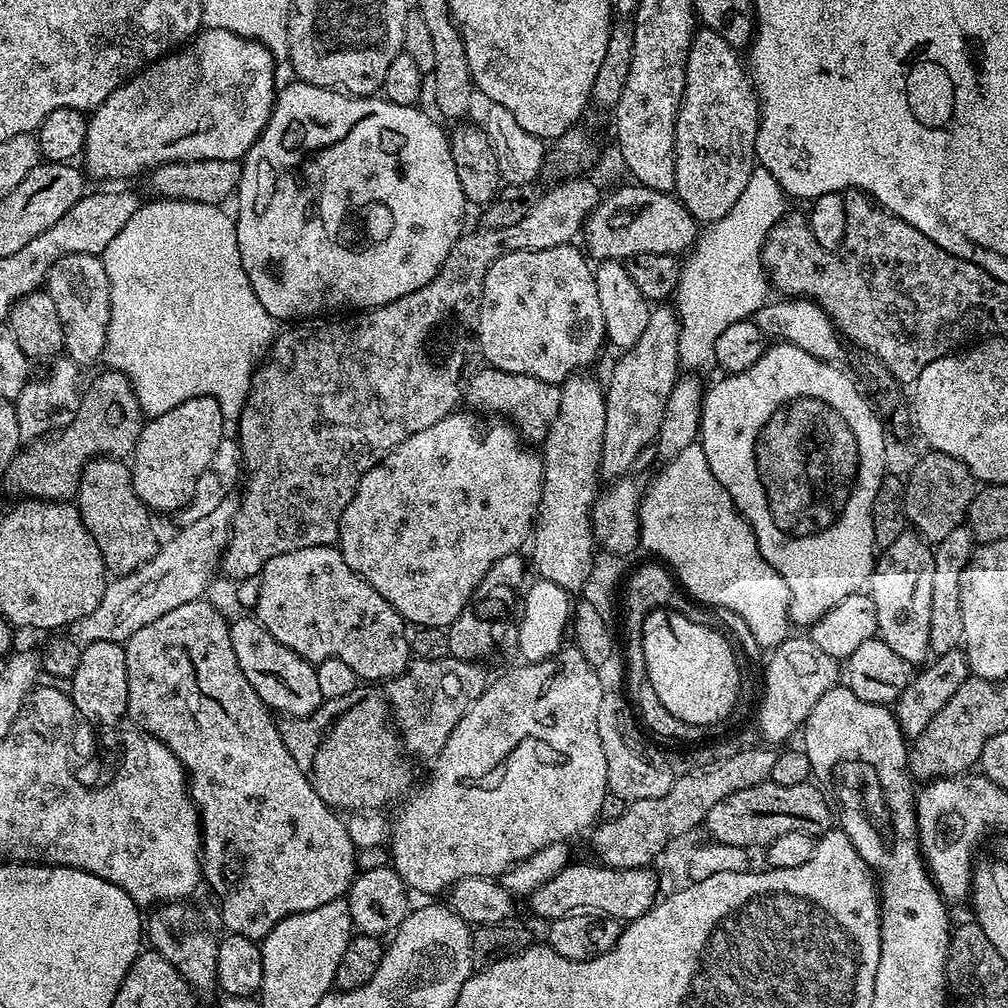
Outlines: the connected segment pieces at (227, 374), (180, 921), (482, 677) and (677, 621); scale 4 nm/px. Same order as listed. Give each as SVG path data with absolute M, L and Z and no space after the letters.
M152 198L149 204L141 203L138 214L118 230L102 254L110 286L110 322L102 360L130 381L145 417L166 414L190 398L209 396L218 402L225 421L239 421L252 376L278 335L277 321L266 314L242 270L236 222L224 210L215 204Z
M165 902L155 905L147 913L146 916L146 940L158 954L162 954L162 958L166 958L166 962L170 962L170 966L174 966L178 970L178 974L182 974L182 978L186 978L186 982L192 987L193 993L200 992L216 992L218 985L216 983L216 975L218 974L218 940L212 937L210 933L204 929L204 924L200 921L200 916L191 908L188 902Z
M449 655L437 660L413 659L402 675L387 681L388 707L405 752L413 757L439 756L454 726L458 726L466 710L470 710L474 701L488 689L490 675L484 666L480 662L459 660Z
M655 608L645 618L645 624L642 626L642 647L645 651L646 674L650 678L650 686L654 686L654 691L658 693L658 699L662 702L662 706L666 706L666 710L670 710L670 714L674 714L674 718L682 718L682 722L687 724L710 724L719 725L719 720L727 721L732 715L732 711L736 706L736 700L739 698L739 674L742 671L742 665L736 661L736 652L732 649L730 641L724 637L723 631L711 628L710 626L699 625L692 622L689 618L683 616L682 613L669 611L667 608Z

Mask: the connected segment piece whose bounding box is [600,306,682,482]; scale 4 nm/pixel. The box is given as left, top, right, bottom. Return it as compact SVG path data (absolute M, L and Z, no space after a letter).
M653 307L650 322L646 322L646 331L634 346L623 349L617 355L620 357L616 364L611 365L612 373L604 390L606 430L600 459L600 475L605 481L627 477L632 472L634 458L638 458L638 454L642 454L642 450L659 437L662 414L666 410L666 402L670 402L670 390L674 390L682 372L679 338L680 317L676 315L675 307Z

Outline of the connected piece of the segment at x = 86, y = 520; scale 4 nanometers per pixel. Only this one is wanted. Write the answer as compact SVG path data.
M98 456L90 461L84 468L74 503L86 530L90 530L94 542L98 542L105 569L113 577L130 574L154 558L158 539L152 529L153 517L138 498L132 485L132 469L123 459Z

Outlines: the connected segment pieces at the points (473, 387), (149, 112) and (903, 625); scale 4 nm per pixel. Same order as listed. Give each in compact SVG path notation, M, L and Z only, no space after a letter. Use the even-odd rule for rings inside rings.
M491 366L473 371L466 380L466 404L480 412L497 412L497 417L511 423L529 445L543 445L546 434L558 418L560 385L542 382L542 378L530 378L526 374L510 374Z
M205 27L179 50L160 57L117 86L114 94L88 116L82 168L89 177L124 180L153 168L183 160L240 160L262 134L276 102L277 57L257 40L245 40L230 30Z
M905 530L890 542L876 557L876 565L872 568L872 579L866 588L874 602L874 610L878 610L879 639L894 650L906 663L920 666L930 656L930 593L934 586L934 548L915 530Z

